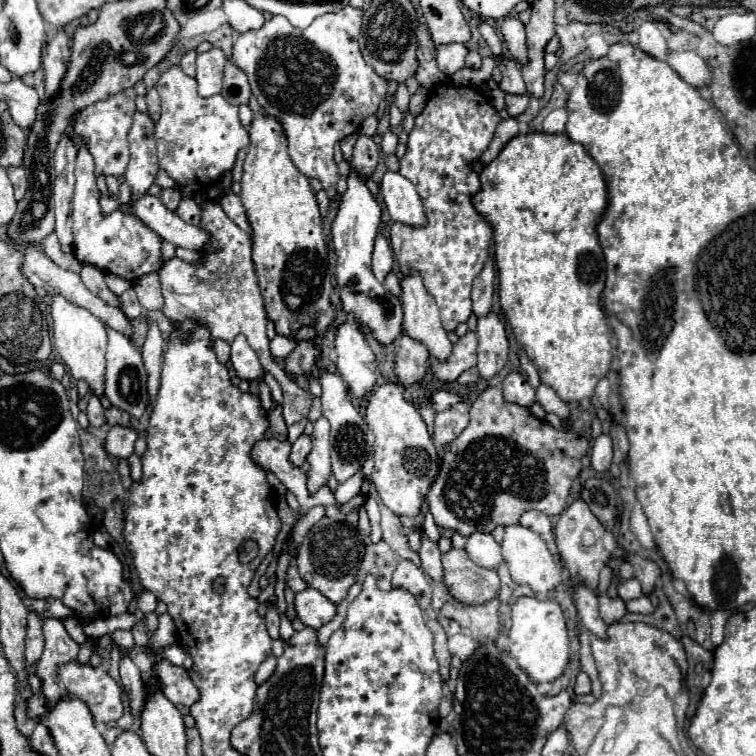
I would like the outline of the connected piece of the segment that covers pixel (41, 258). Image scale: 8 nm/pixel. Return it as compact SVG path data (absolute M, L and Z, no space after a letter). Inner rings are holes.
M27 246L25 250L23 250L23 266L21 266L21 272L23 272L23 276L37 288L37 284L43 284L45 286L45 290L53 296L53 294L63 294L69 302L73 302L73 304L77 304L77 306L83 306L83 308L87 308L91 314L95 314L103 324L107 324L107 326L111 326L111 328L115 328L115 330L119 330L121 334L131 334L131 324L129 324L129 320L125 318L125 314L119 310L119 308L113 308L113 306L107 306L99 296L95 296L95 294L91 294L87 288L85 288L85 284L81 282L81 276L79 274L75 274L75 272L67 272L67 270L63 270L63 268L59 268L53 260L49 260L49 256L41 250L41 248L37 248L37 246Z

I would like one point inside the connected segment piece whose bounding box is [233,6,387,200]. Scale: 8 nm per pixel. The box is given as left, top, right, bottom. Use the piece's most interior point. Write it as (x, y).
(315, 82)

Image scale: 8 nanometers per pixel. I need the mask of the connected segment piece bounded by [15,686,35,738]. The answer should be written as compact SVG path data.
M23 686L21 694L17 696L17 706L15 706L15 722L17 722L17 730L25 736L31 738L33 730L35 730L35 722L25 714L25 702L31 696L31 690L27 686Z

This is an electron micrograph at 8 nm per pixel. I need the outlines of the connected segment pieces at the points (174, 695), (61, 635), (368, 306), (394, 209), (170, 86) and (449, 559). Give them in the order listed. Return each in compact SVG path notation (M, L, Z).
M159 660L153 666L153 672L159 678L163 694L181 710L181 714L189 714L189 708L199 700L199 690L191 682L189 674L167 660Z
M57 618L43 620L43 634L45 634L45 650L41 660L37 662L37 674L43 680L43 694L51 704L55 704L61 696L61 686L55 682L55 674L59 664L71 662L79 654L79 644L67 634L65 626Z
M351 170L347 184L349 188L341 196L339 212L333 222L333 244L337 254L337 286L343 302L343 312L353 316L363 326L367 326L379 344L389 346L403 334L403 308L401 300L389 294L371 272L371 252L375 236L379 234L381 206L375 202L375 198L365 186L365 180L361 180L355 170Z
M385 172L381 180L381 194L393 222L401 222L411 228L427 224L425 208L415 186L399 172Z
M171 66L157 80L161 96L161 118L155 124L159 166L179 186L185 198L209 190L225 172L231 172L235 156L249 144L247 128L239 122L237 106L229 104L221 94L203 98L197 94L195 78L187 76L179 66Z
M449 550L443 554L445 586L455 600L463 604L485 604L499 594L499 576L469 560L465 550Z

